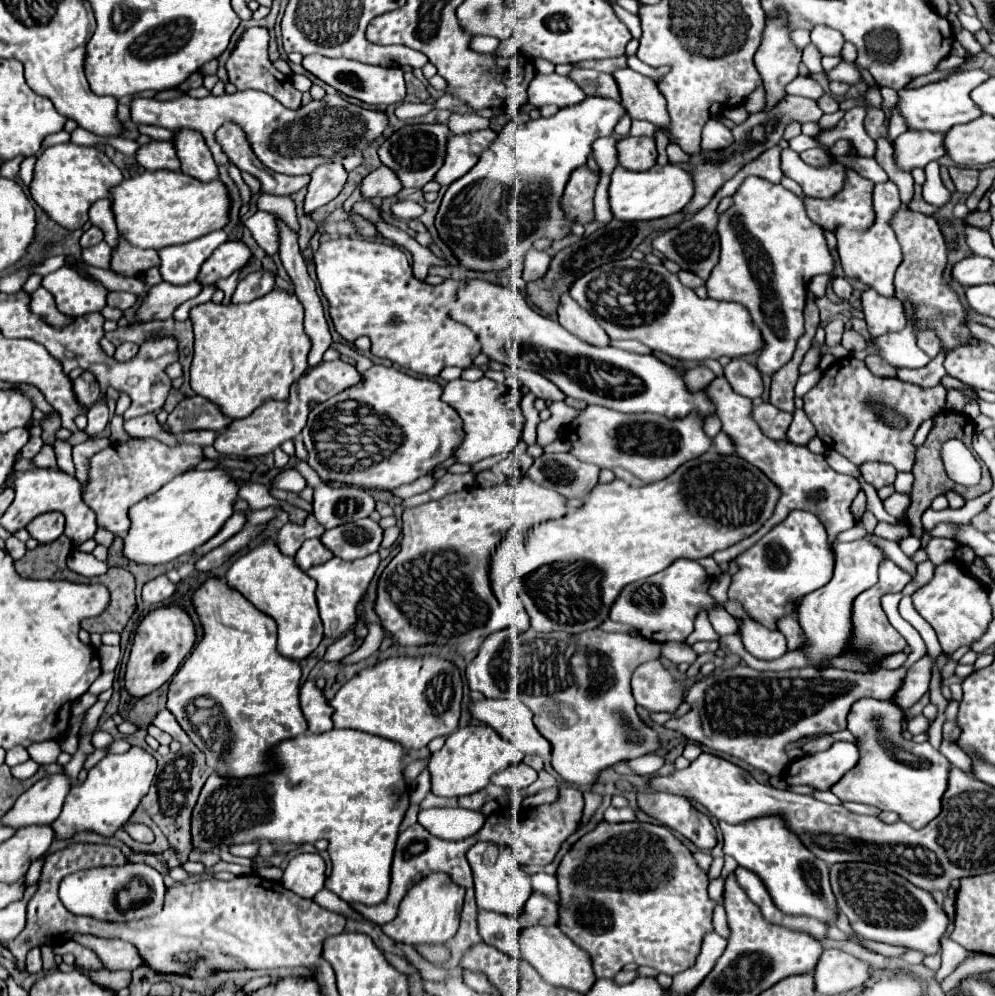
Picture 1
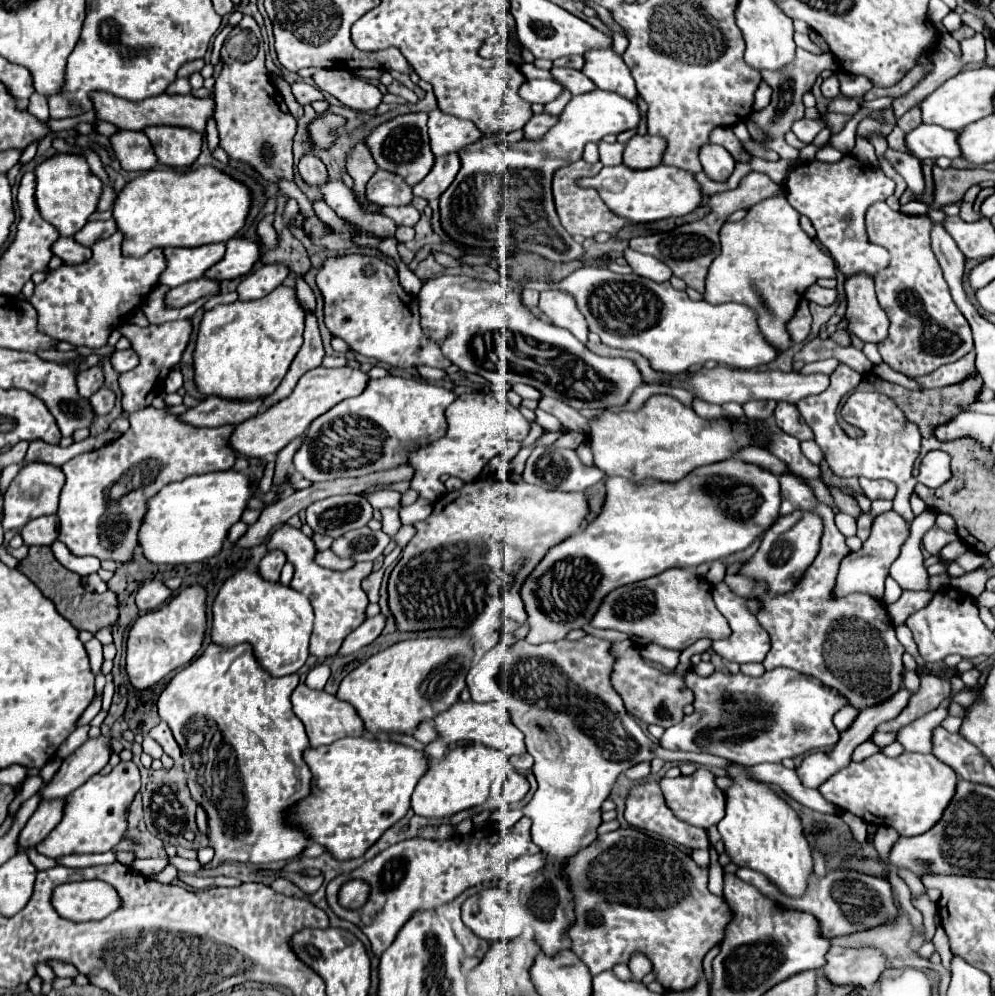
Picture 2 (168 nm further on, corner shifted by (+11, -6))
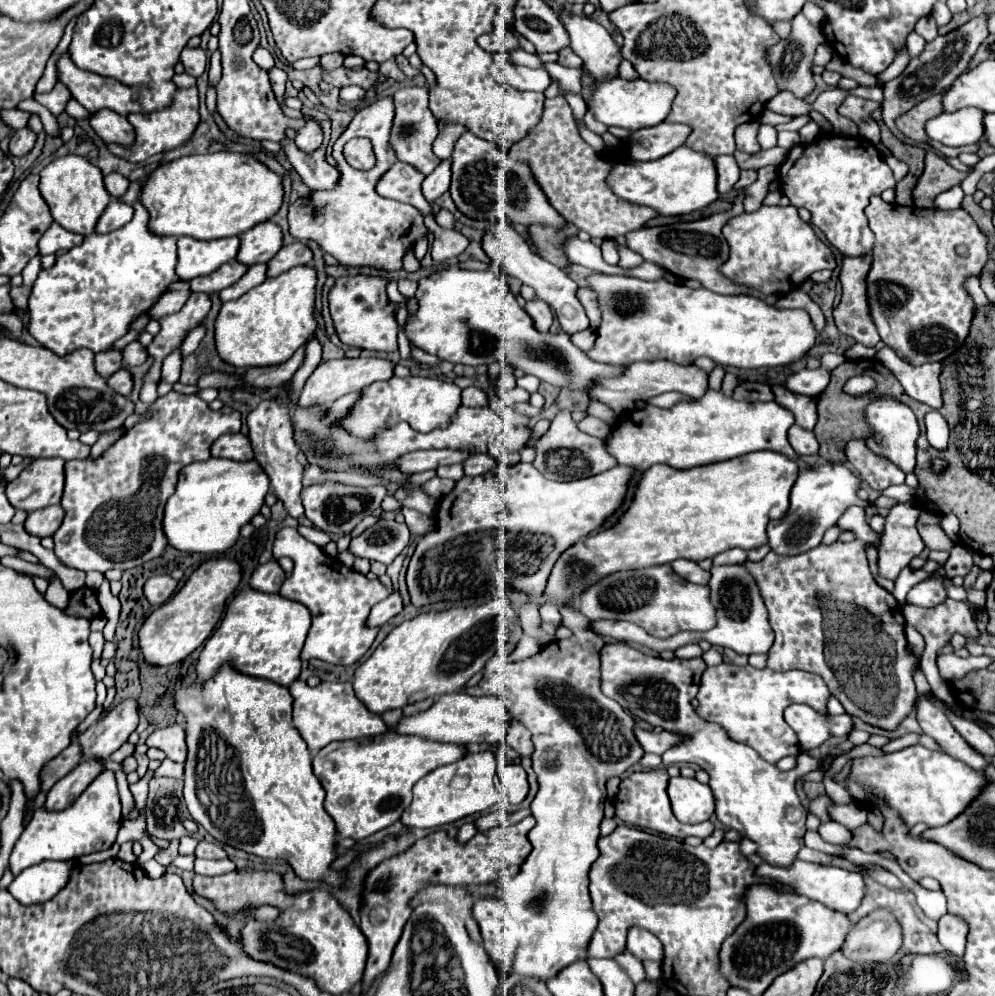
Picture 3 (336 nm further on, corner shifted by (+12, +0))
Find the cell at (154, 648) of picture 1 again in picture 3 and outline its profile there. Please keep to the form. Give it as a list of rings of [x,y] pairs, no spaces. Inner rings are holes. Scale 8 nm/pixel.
[[[208,560],[198,566],[186,584],[158,610],[154,610],[138,630],[140,650],[148,664],[170,666],[192,654],[216,628],[228,596],[240,582],[240,566],[232,560]]]

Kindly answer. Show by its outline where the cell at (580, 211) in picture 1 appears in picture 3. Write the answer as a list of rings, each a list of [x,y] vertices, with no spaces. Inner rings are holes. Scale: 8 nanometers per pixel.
[[[564,96],[546,100],[540,122],[528,132],[526,138],[508,150],[508,156],[516,160],[528,160],[528,164],[532,164],[532,172],[536,172],[538,184],[548,196],[548,202],[566,218],[566,222],[574,224],[578,230],[588,232],[592,238],[618,238],[626,232],[642,228],[644,222],[658,216],[652,212],[652,208],[628,204],[614,196],[610,188],[606,188],[606,176],[610,168],[624,160],[626,152],[616,156],[596,154],[592,146],[582,140]]]

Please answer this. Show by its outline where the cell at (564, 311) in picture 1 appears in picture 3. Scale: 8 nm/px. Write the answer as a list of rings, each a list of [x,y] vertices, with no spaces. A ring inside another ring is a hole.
[[[498,220],[498,224],[490,232],[486,232],[486,236],[482,238],[482,248],[488,254],[488,258],[498,260],[502,264],[506,274],[516,276],[522,284],[528,284],[536,290],[536,296],[540,300],[544,300],[556,312],[556,318],[558,318],[564,332],[576,334],[576,332],[582,332],[588,328],[586,310],[578,300],[578,284],[572,282],[562,268],[532,254],[532,250],[524,242],[524,238],[508,224],[508,220]]]

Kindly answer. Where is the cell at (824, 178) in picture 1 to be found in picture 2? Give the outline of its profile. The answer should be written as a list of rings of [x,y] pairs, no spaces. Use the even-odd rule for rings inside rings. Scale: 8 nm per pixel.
[[[845,154],[833,164],[805,162],[789,172],[785,190],[791,206],[811,220],[817,230],[817,240],[831,252],[837,268],[845,276],[861,270],[875,276],[879,270],[889,266],[889,254],[881,246],[873,246],[865,232],[867,208],[873,202],[887,200],[895,190],[895,182],[887,178],[883,170],[873,170],[851,154]]]

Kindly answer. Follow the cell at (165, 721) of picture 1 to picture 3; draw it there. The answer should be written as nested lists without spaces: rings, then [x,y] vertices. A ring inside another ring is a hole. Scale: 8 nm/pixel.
[[[172,724],[166,728],[154,730],[146,738],[146,746],[156,746],[166,752],[166,756],[174,762],[184,762],[186,760],[186,740],[184,740],[184,726],[182,724]]]

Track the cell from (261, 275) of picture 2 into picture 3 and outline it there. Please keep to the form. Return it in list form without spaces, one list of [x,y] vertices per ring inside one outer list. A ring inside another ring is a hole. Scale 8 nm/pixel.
[[[302,242],[286,244],[280,248],[280,252],[272,260],[268,260],[266,278],[276,278],[294,266],[304,266],[310,262],[312,262],[312,252]]]

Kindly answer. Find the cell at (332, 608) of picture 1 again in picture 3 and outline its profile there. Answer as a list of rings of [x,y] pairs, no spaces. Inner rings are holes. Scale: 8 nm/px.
[[[282,528],[276,534],[272,552],[278,558],[288,556],[294,562],[294,570],[284,580],[280,594],[290,600],[302,602],[312,612],[312,628],[302,650],[302,660],[306,662],[318,658],[342,666],[358,662],[368,652],[378,634],[378,628],[366,628],[368,612],[374,604],[384,600],[390,590],[386,590],[378,580],[368,580],[364,574],[342,566],[336,558],[330,558],[320,546],[300,536],[296,528]]]

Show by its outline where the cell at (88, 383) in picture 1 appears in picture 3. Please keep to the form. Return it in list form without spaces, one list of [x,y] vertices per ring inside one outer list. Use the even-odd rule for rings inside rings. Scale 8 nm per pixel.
[[[106,350],[106,352],[96,354],[94,366],[96,366],[98,376],[102,376],[102,378],[112,376],[116,370],[122,368],[122,354],[120,354],[120,350]]]

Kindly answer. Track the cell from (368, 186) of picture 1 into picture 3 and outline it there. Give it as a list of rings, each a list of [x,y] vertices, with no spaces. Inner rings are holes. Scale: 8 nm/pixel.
[[[396,162],[388,172],[382,174],[380,182],[376,184],[376,192],[384,198],[392,198],[398,202],[412,204],[414,208],[420,208],[422,216],[428,214],[434,216],[432,206],[426,202],[426,198],[420,192],[422,180],[424,176],[416,168],[404,162]]]

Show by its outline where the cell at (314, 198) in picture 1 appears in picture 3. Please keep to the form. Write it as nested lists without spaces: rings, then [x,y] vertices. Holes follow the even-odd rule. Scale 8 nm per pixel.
[[[306,122],[306,126],[296,134],[296,146],[302,152],[314,152],[322,144],[322,130],[316,122]]]

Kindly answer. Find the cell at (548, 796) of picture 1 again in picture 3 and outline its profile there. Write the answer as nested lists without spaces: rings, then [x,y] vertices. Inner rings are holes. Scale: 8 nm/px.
[[[562,608],[560,614],[562,614],[562,624],[572,630],[572,636],[570,636],[570,638],[566,638],[566,640],[554,640],[554,642],[542,646],[540,652],[536,652],[534,656],[530,656],[530,658],[526,658],[526,660],[518,660],[518,662],[510,662],[508,658],[504,658],[504,656],[500,656],[500,654],[494,654],[494,656],[486,662],[486,666],[484,666],[484,676],[482,676],[482,680],[480,680],[474,688],[468,688],[468,690],[466,690],[466,692],[472,694],[472,696],[486,696],[486,694],[500,696],[500,698],[504,700],[504,704],[506,704],[510,716],[512,716],[514,720],[518,720],[522,726],[526,726],[526,728],[530,730],[530,734],[532,734],[532,742],[534,742],[532,768],[534,768],[534,772],[536,772],[536,776],[538,776],[538,786],[540,786],[536,798],[534,798],[532,804],[530,804],[532,816],[536,818],[536,826],[530,830],[528,838],[530,838],[530,842],[532,842],[534,848],[532,848],[530,856],[526,858],[526,862],[522,864],[520,874],[514,876],[514,878],[506,884],[506,888],[504,888],[504,904],[508,906],[508,910],[512,912],[512,916],[520,918],[520,920],[526,924],[526,936],[524,936],[524,940],[522,940],[522,942],[526,942],[526,944],[520,944],[520,946],[516,948],[514,962],[512,962],[512,970],[518,972],[518,974],[524,974],[524,976],[538,976],[538,978],[542,978],[542,980],[548,980],[548,978],[556,976],[564,966],[568,966],[568,964],[572,964],[572,962],[576,962],[576,960],[586,958],[588,940],[592,938],[592,932],[594,932],[594,928],[596,928],[596,924],[598,924],[596,914],[592,912],[592,902],[590,902],[590,894],[588,894],[588,868],[592,866],[592,862],[594,862],[594,860],[598,858],[598,854],[600,854],[598,848],[596,848],[596,840],[598,840],[598,836],[600,836],[600,828],[598,828],[598,826],[600,826],[600,820],[604,818],[604,814],[602,814],[602,810],[598,810],[598,808],[600,808],[600,804],[602,804],[602,800],[604,800],[604,796],[606,796],[606,782],[608,782],[612,776],[622,776],[622,774],[624,774],[630,766],[634,766],[634,764],[642,758],[642,754],[644,754],[642,746],[638,744],[638,740],[636,740],[636,736],[634,736],[634,718],[632,718],[616,700],[606,698],[606,696],[602,694],[602,690],[600,690],[600,650],[602,650],[602,646],[604,646],[602,636],[598,636],[596,632],[590,630],[590,626],[588,626],[590,620],[588,620],[586,616],[582,616],[578,610]]]

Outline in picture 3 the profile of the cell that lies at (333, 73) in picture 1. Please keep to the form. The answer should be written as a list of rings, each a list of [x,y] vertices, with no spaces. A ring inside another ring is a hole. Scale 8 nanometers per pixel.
[[[360,86],[342,88],[342,100],[346,100],[346,102],[360,102],[360,100],[364,100],[364,96],[366,96],[366,90]]]

